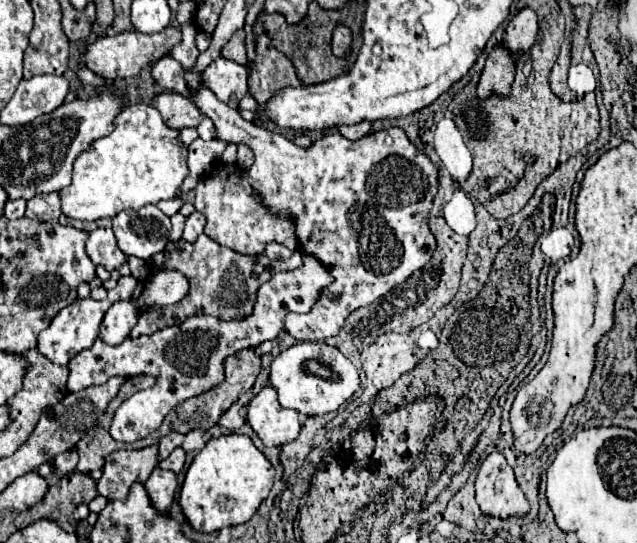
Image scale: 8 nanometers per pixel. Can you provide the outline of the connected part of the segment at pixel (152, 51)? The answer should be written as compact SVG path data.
M166 27L164 31L154 33L154 35L146 35L140 31L106 35L106 37L98 37L92 43L88 43L84 61L86 61L88 69L92 69L94 73L98 73L106 79L126 79L126 77L138 75L140 69L144 69L146 65L152 65L160 57L168 55L172 51L172 47L176 47L176 43L180 43L180 39L182 39L182 35L180 35L180 29L176 29L176 27Z

